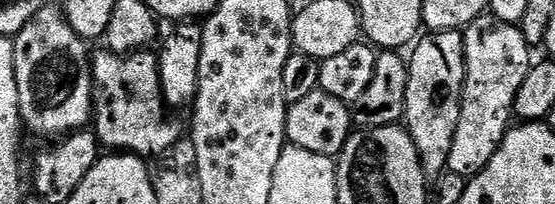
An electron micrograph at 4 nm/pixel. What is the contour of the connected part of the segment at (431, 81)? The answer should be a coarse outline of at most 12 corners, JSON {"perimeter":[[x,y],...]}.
{"perimeter":[[463,35],[409,55],[405,126],[428,176],[447,171],[467,76]]}

